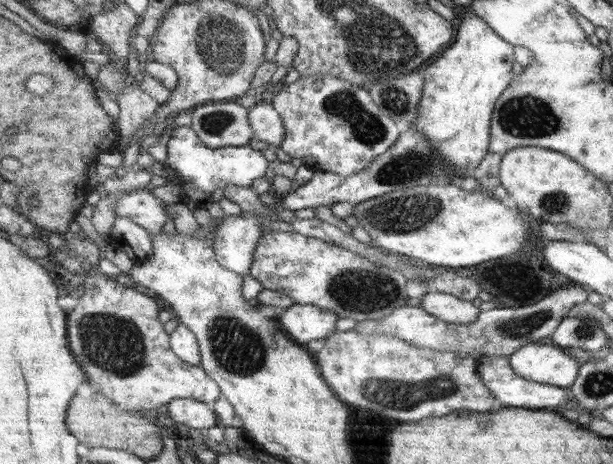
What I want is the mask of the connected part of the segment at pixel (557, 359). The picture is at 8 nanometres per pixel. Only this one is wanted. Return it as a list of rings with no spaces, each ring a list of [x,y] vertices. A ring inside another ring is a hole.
[[[532,342],[509,358],[518,376],[554,387],[572,387],[582,363],[550,342]]]

